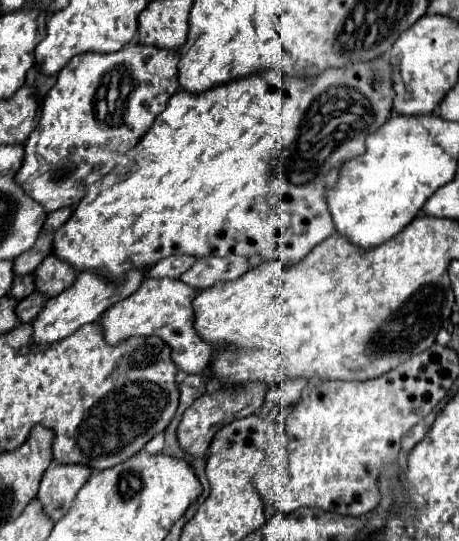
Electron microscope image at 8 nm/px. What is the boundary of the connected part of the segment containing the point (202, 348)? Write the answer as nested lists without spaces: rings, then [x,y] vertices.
[[[145,278],[131,296],[113,304],[101,320],[97,322],[103,328],[103,336],[107,344],[119,344],[133,336],[159,336],[167,346],[171,346],[171,360],[185,374],[203,374],[207,372],[207,364],[213,356],[213,348],[205,344],[193,330],[193,308],[191,300],[195,298],[195,288],[183,284],[173,278]]]

